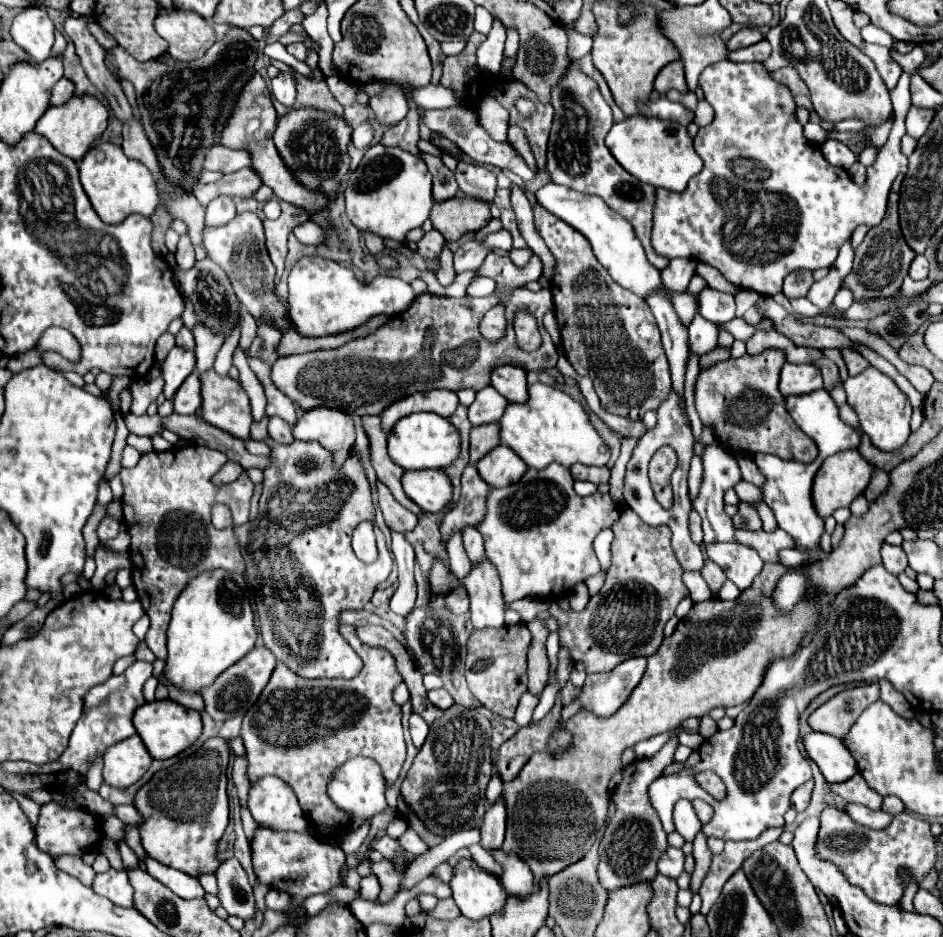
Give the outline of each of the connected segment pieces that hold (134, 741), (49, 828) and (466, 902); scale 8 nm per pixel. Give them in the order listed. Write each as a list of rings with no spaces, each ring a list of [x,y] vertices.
[[[138,734],[114,744],[104,756],[104,782],[116,788],[126,788],[140,780],[154,758],[146,750]]]
[[[56,802],[44,804],[38,824],[36,824],[36,844],[42,852],[50,856],[62,856],[62,854],[74,854],[82,856],[86,850],[96,850],[100,844],[100,830],[98,830],[98,816],[90,814],[88,810],[64,810]]]
[[[472,860],[456,864],[450,886],[454,892],[452,898],[456,900],[462,916],[470,920],[490,918],[504,910],[506,890],[502,882]]]

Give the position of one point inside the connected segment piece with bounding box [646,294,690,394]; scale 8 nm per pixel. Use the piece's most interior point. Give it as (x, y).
(674, 334)

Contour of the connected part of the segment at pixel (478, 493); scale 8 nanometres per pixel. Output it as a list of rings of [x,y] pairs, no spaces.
[[[466,466],[462,474],[462,494],[460,500],[454,504],[450,512],[442,518],[442,546],[446,548],[448,538],[452,532],[462,532],[466,526],[478,528],[486,514],[486,496],[490,492],[490,486],[480,478],[478,470],[474,466]]]

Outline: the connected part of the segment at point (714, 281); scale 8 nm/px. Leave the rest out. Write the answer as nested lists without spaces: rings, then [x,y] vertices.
[[[698,262],[696,274],[700,274],[708,282],[708,286],[714,288],[714,290],[722,290],[722,292],[730,292],[730,294],[736,294],[738,292],[738,288],[734,288],[734,284],[726,282],[722,278],[722,274],[716,268],[712,268],[710,264],[706,264],[706,262]]]

